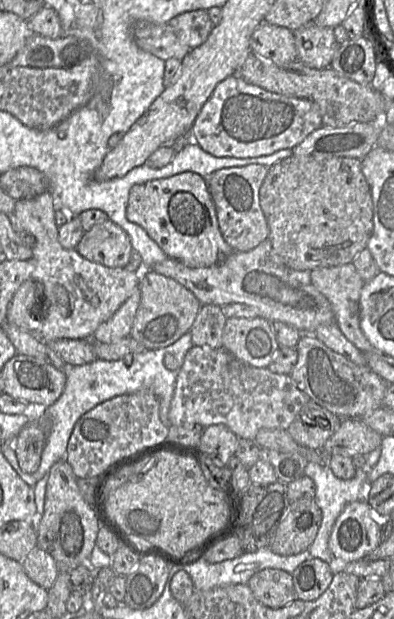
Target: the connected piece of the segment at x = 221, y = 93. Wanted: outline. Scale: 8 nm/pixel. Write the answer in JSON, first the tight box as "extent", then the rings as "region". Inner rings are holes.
{"extent":[190,75,321,158],"region":[[[232,75],[216,86],[195,119],[190,136],[193,142],[215,157],[256,158],[282,149],[293,149],[321,125],[320,110],[313,101],[274,93]]]}

